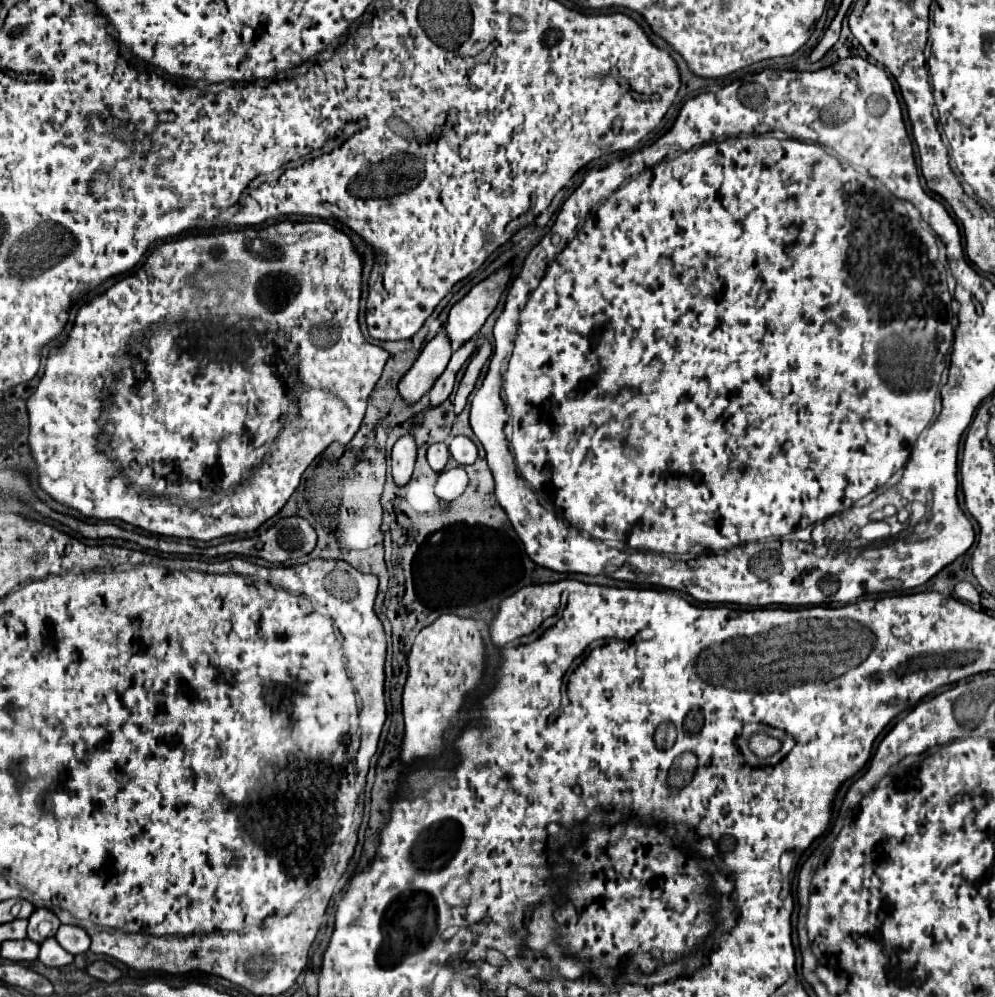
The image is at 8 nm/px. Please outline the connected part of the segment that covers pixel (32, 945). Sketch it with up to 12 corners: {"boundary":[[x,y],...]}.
{"boundary":[[5,940],[1,956],[11,962],[31,962],[39,954],[39,944]]}

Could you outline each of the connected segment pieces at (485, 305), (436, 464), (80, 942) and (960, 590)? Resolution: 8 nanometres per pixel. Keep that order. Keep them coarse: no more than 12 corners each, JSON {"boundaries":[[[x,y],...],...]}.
{"boundaries":[[[511,266],[475,284],[449,312],[453,350],[473,338],[511,280]],[[445,442],[427,450],[429,466],[441,472],[449,460]],[[61,924],[55,940],[71,954],[89,950],[87,932]],[[969,582],[955,586],[955,596],[963,602],[977,604],[979,592]]]}

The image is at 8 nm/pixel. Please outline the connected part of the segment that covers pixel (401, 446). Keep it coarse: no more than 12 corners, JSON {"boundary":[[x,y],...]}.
{"boundary":[[401,436],[391,450],[393,480],[409,482],[415,456],[415,438]]}

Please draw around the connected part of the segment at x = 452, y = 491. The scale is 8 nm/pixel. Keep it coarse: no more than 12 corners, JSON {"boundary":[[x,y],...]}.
{"boundary":[[463,466],[443,470],[435,494],[451,502],[467,488]]}

